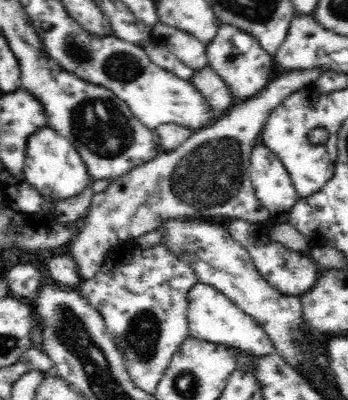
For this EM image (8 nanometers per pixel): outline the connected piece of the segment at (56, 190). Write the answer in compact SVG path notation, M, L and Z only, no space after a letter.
M48 126L38 128L26 140L24 148L23 177L30 187L36 189L36 194L42 195L52 202L60 199L72 198L80 194L91 182L88 176L88 169L74 145L63 136L60 136L54 129Z

